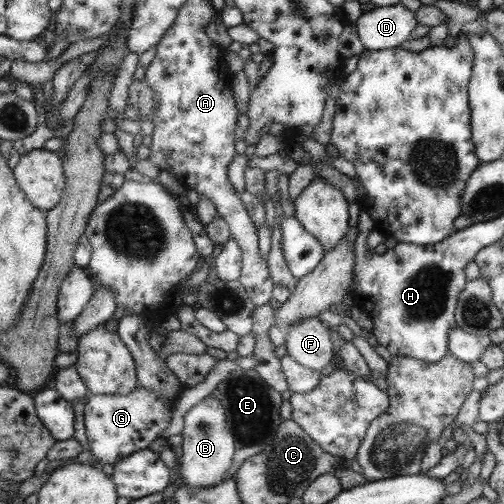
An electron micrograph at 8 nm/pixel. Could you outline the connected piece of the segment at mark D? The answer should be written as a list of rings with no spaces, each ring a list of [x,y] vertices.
[[[395,4],[362,13],[355,24],[361,49],[385,50],[407,41],[417,25],[417,18],[409,8]]]

